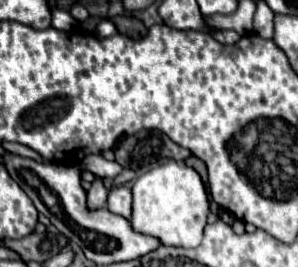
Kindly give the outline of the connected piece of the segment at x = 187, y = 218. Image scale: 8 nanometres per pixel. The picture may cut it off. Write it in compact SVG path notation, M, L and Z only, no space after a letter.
M176 160L156 166L136 178L136 182L132 184L132 196L134 204L130 222L136 232L156 236L164 246L196 248L202 242L210 206L206 186L194 168Z

